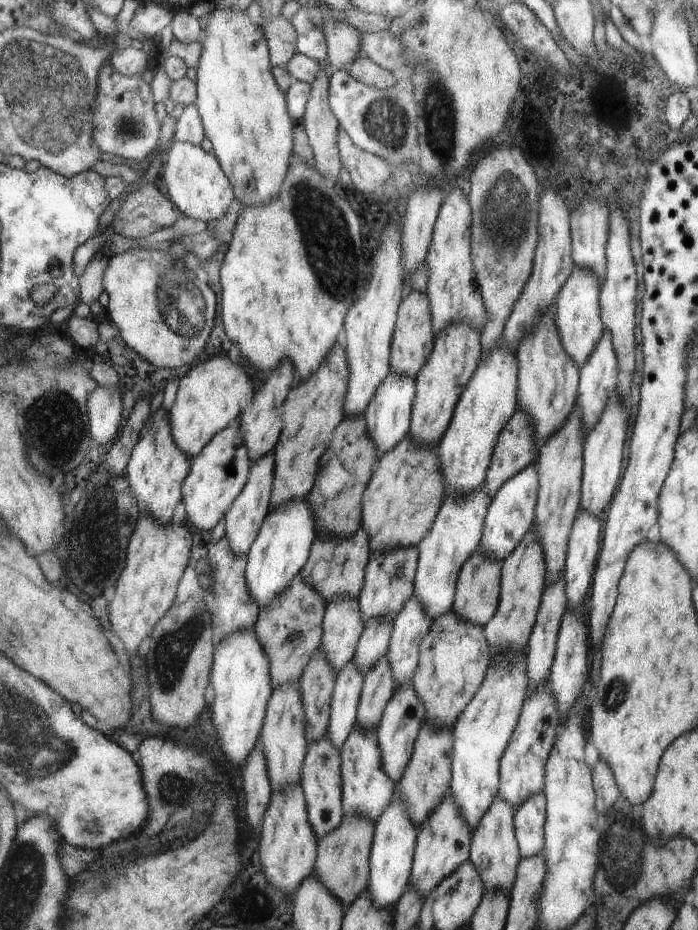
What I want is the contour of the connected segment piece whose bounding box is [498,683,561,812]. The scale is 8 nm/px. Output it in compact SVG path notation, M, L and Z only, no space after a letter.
M544 684L529 692L525 698L524 710L521 711L520 722L513 731L513 738L506 747L501 758L501 782L498 797L506 800L516 810L530 796L543 792L545 788L545 763L553 752L553 746L561 724L561 709L558 708L557 697L550 684Z

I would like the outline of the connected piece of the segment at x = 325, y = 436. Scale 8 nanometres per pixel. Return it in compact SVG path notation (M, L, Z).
M339 343L338 347L333 348L329 352L329 356L330 358L322 364L322 368L312 378L306 379L306 382L302 382L302 384L298 384L288 394L288 398L286 398L285 404L282 407L282 420L286 422L286 430L283 428L281 431L280 440L277 443L276 450L274 450L277 466L272 506L269 510L274 510L276 506L280 507L282 504L286 504L293 499L302 500L310 492L310 488L314 486L314 480L316 480L316 472L318 472L316 464L318 464L320 456L328 451L326 442L333 438L333 432L345 418L346 395L349 392L349 378L351 375L349 357L346 356L346 348L344 348L342 343Z

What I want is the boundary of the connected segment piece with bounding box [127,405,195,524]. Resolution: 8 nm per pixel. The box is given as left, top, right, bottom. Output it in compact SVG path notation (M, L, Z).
M162 405L146 422L127 468L132 492L141 503L145 514L149 513L162 524L170 524L174 520L174 512L185 495L186 479L193 471L194 459L178 446L174 438L172 414Z

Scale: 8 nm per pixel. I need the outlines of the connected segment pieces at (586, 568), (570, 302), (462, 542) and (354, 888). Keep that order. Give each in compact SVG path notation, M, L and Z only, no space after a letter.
M579 510L571 528L568 550L565 555L564 580L566 580L568 608L582 608L584 596L592 584L592 572L597 565L600 550L600 520L598 515Z
M578 266L578 269L570 275L565 286L561 288L555 308L556 318L554 318L554 324L557 325L558 332L561 334L566 352L578 364L583 365L588 362L589 356L596 350L602 335L605 334L602 318L600 318L600 308L598 308L598 280L596 280L596 276L592 276L590 270L586 270L586 268L582 270Z
M484 483L472 494L450 494L445 496L436 522L429 534L417 544L420 562L417 566L416 588L413 596L426 606L430 617L438 618L449 612L456 602L456 588L460 581L461 568L481 544L485 532L485 518L492 504L490 492L486 492Z
M343 816L340 826L336 830L318 839L317 860L314 871L318 880L326 884L334 892L334 896L341 898L342 905L348 906L360 898L368 887L371 875L371 856L373 850L375 823L362 816Z

